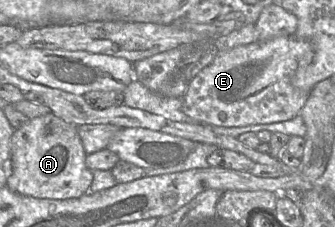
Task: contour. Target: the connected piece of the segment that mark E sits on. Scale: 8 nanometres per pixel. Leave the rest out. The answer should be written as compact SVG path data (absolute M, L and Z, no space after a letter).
M281 36L256 41L225 51L218 51L213 61L195 75L182 97L184 113L196 123L208 126L242 127L290 120L299 115L310 92L292 85L292 77L299 66L310 64L314 57L311 43L296 36Z

